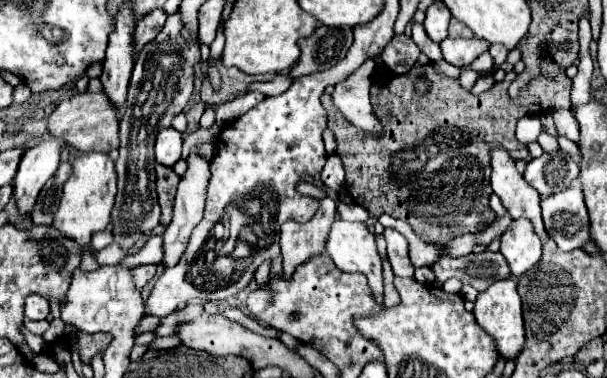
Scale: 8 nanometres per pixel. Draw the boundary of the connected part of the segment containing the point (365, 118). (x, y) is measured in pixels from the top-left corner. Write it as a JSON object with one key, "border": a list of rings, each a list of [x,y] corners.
{"border":[[[368,60],[364,66],[354,70],[350,78],[334,86],[332,102],[340,110],[340,114],[356,128],[368,132],[374,138],[382,136],[382,124],[376,118],[372,104],[370,104],[370,76],[376,62]]]}

